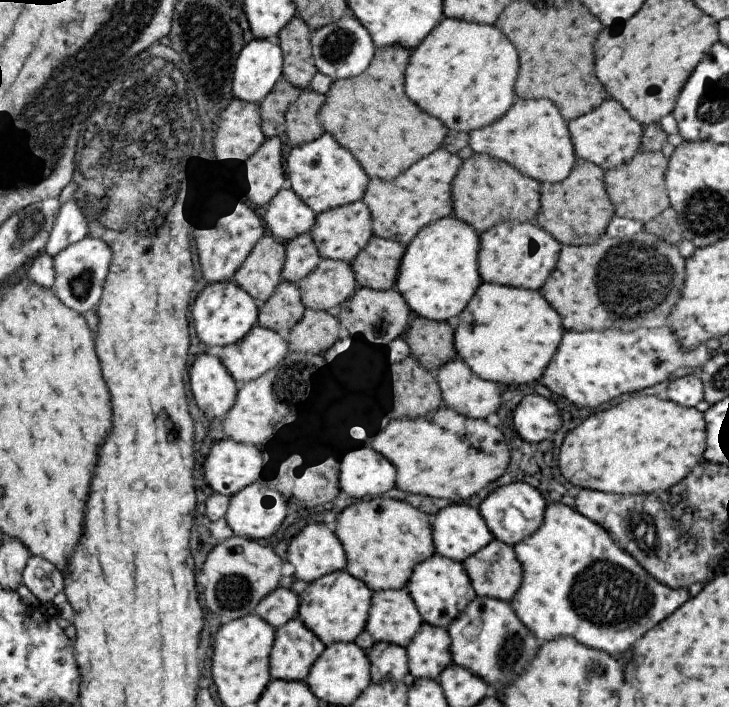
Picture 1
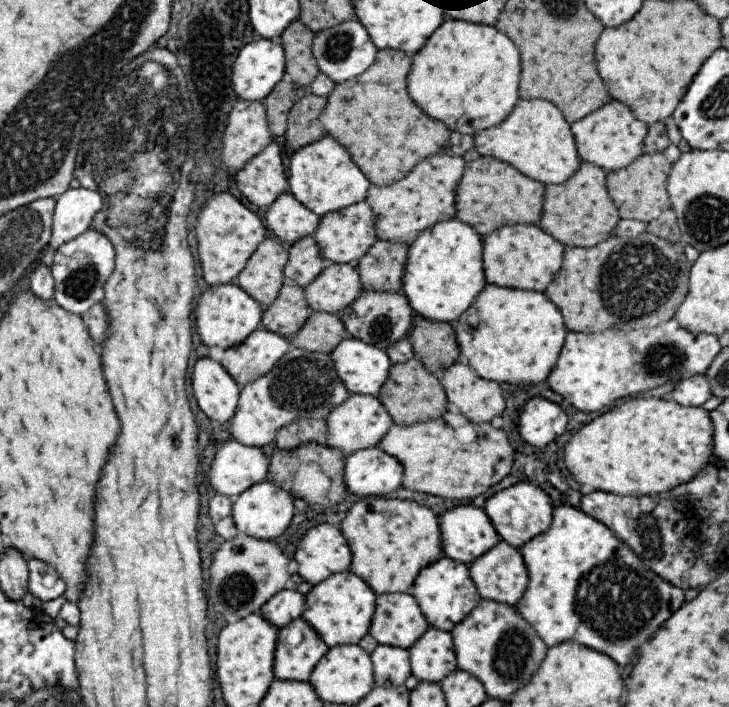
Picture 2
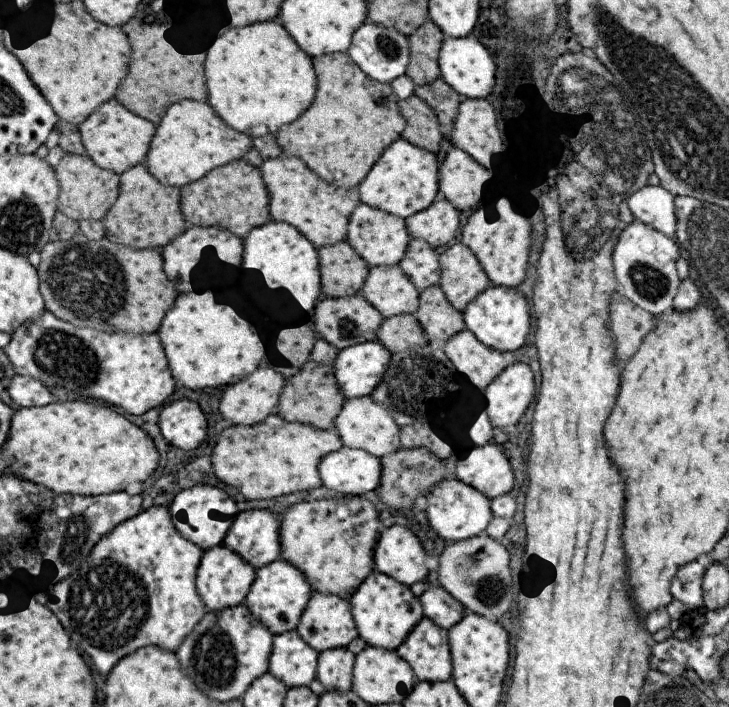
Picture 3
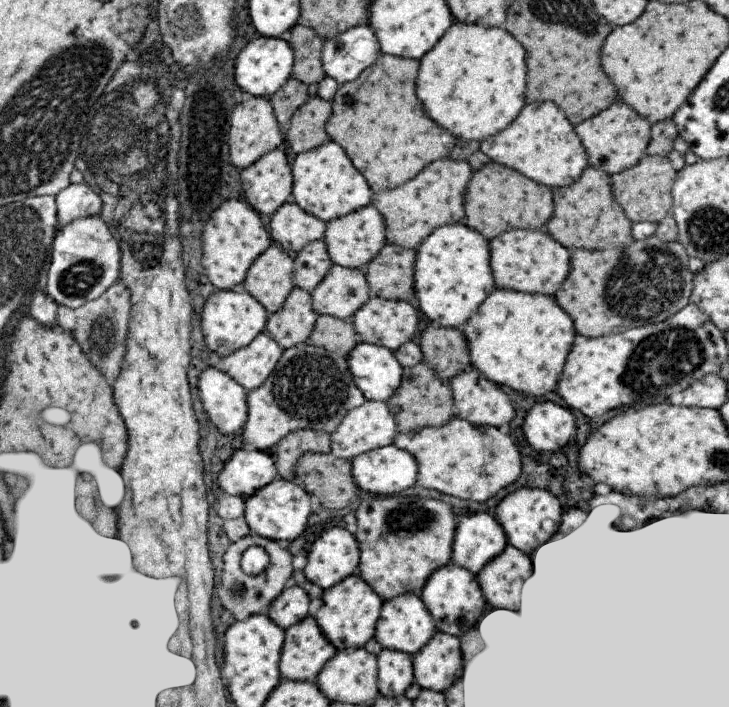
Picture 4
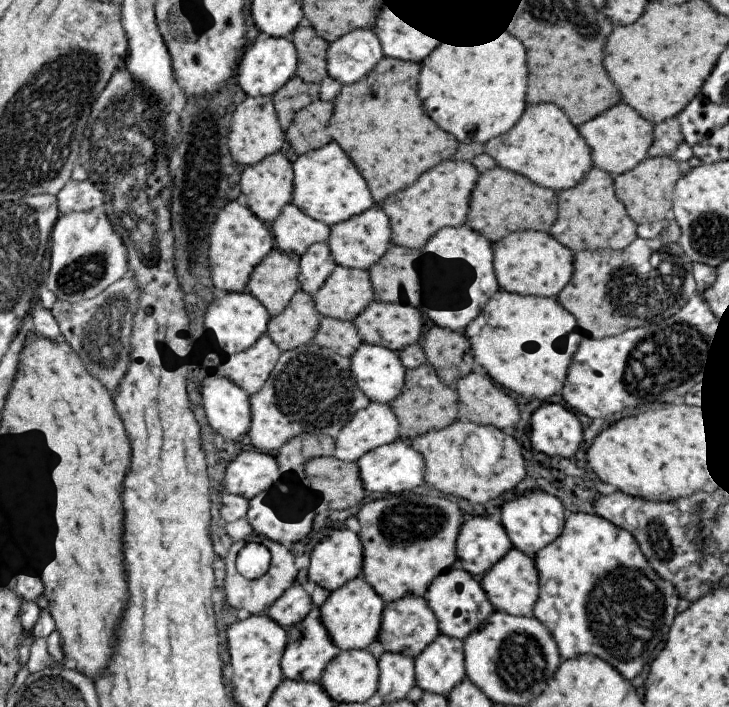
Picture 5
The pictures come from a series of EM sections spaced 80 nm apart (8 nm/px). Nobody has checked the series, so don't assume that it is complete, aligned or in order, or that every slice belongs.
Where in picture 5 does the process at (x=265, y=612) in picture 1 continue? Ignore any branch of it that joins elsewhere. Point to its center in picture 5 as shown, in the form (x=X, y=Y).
(x=295, y=604)

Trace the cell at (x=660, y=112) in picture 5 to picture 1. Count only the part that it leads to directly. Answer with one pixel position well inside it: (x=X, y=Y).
(x=643, y=63)

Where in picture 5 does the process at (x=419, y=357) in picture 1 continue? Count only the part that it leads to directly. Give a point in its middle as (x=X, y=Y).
(x=448, y=353)

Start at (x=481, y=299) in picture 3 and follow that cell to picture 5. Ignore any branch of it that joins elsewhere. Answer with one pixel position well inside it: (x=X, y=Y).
(x=233, y=324)

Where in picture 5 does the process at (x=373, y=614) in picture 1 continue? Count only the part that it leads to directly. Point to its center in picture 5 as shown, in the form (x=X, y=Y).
(x=407, y=627)

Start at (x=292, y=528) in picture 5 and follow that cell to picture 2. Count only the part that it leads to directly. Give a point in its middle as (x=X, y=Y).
(x=264, y=512)

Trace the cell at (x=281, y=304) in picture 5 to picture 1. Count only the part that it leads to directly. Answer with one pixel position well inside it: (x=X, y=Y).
(x=262, y=272)

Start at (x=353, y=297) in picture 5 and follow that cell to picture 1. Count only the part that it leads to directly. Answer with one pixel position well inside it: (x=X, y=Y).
(x=329, y=283)

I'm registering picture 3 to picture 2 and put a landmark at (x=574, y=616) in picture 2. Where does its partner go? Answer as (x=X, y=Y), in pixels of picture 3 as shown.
(x=154, y=616)

